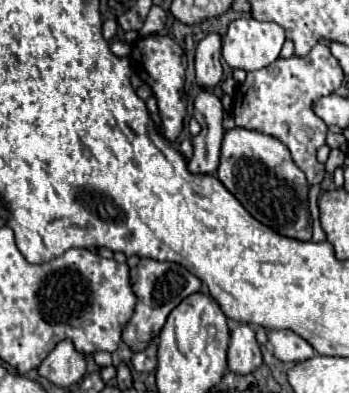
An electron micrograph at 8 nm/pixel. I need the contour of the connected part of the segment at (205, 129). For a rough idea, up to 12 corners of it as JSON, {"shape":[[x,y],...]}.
{"shape":[[199,88],[193,116],[193,174],[215,174],[225,128],[221,100]]}

